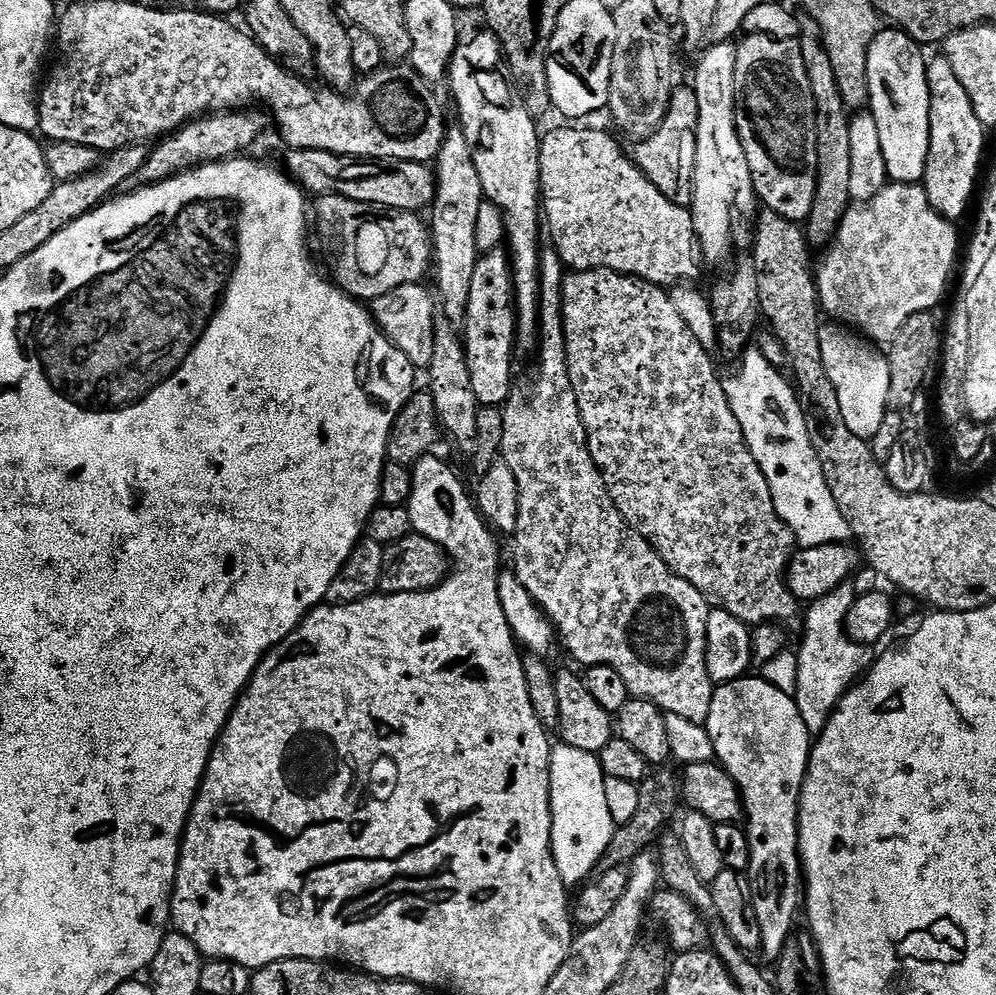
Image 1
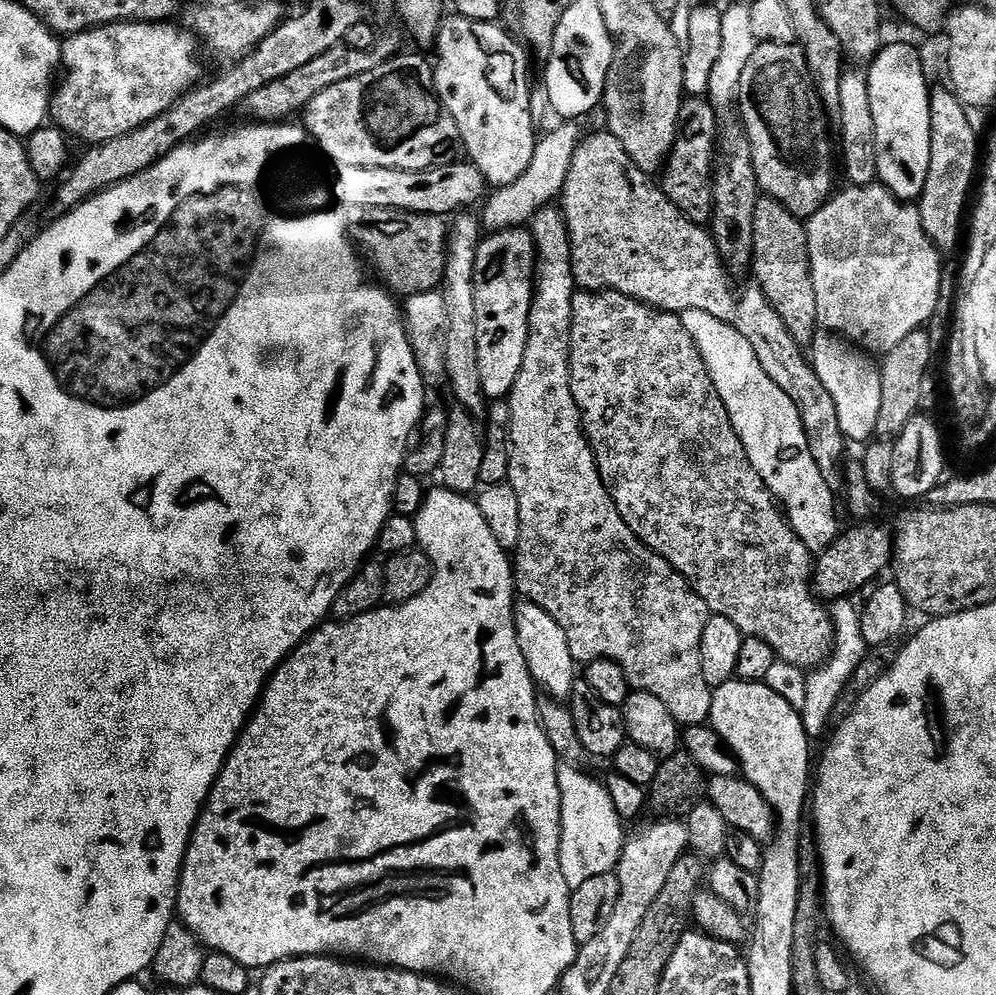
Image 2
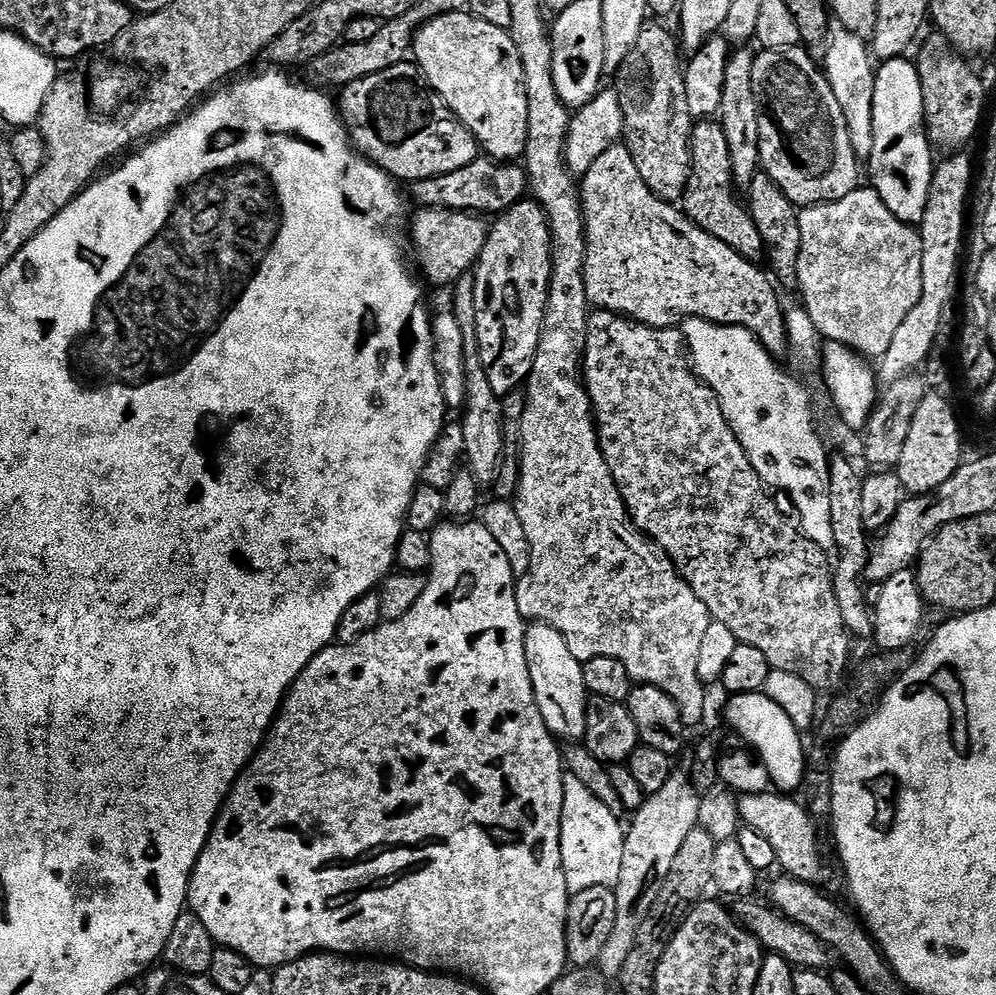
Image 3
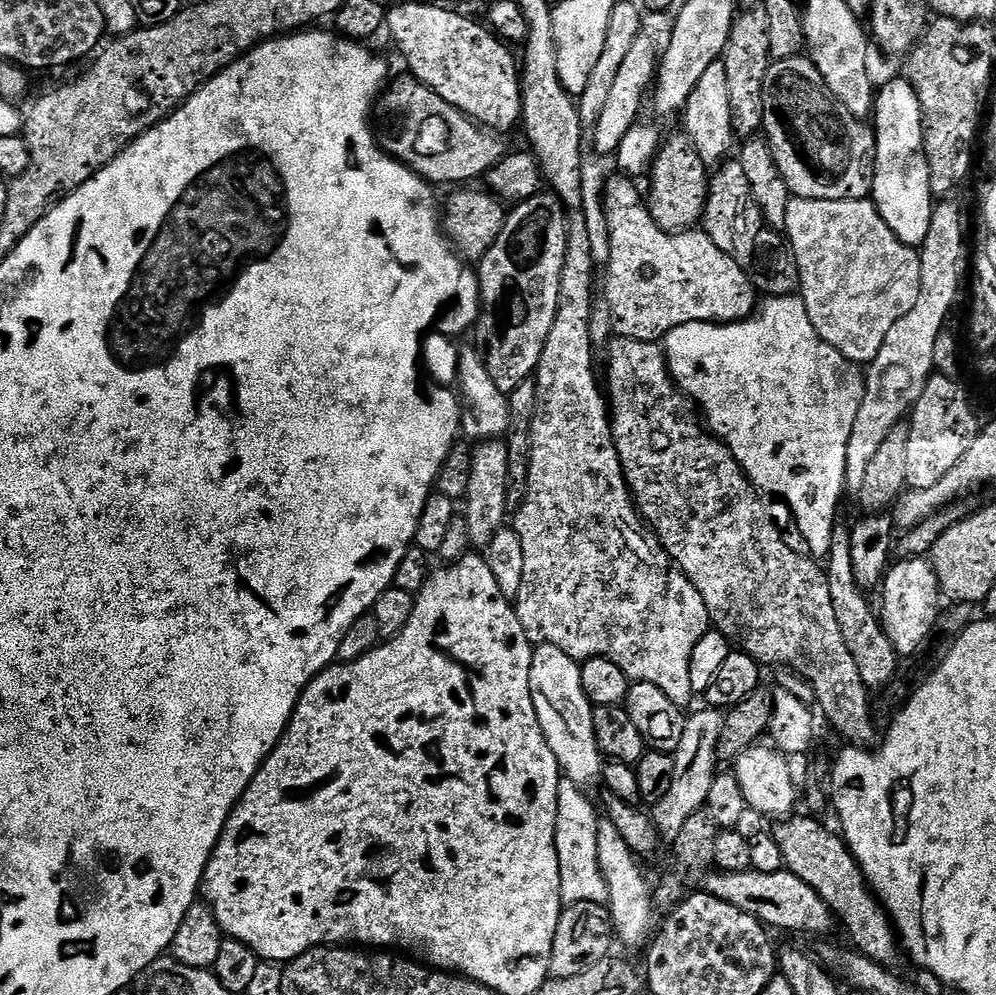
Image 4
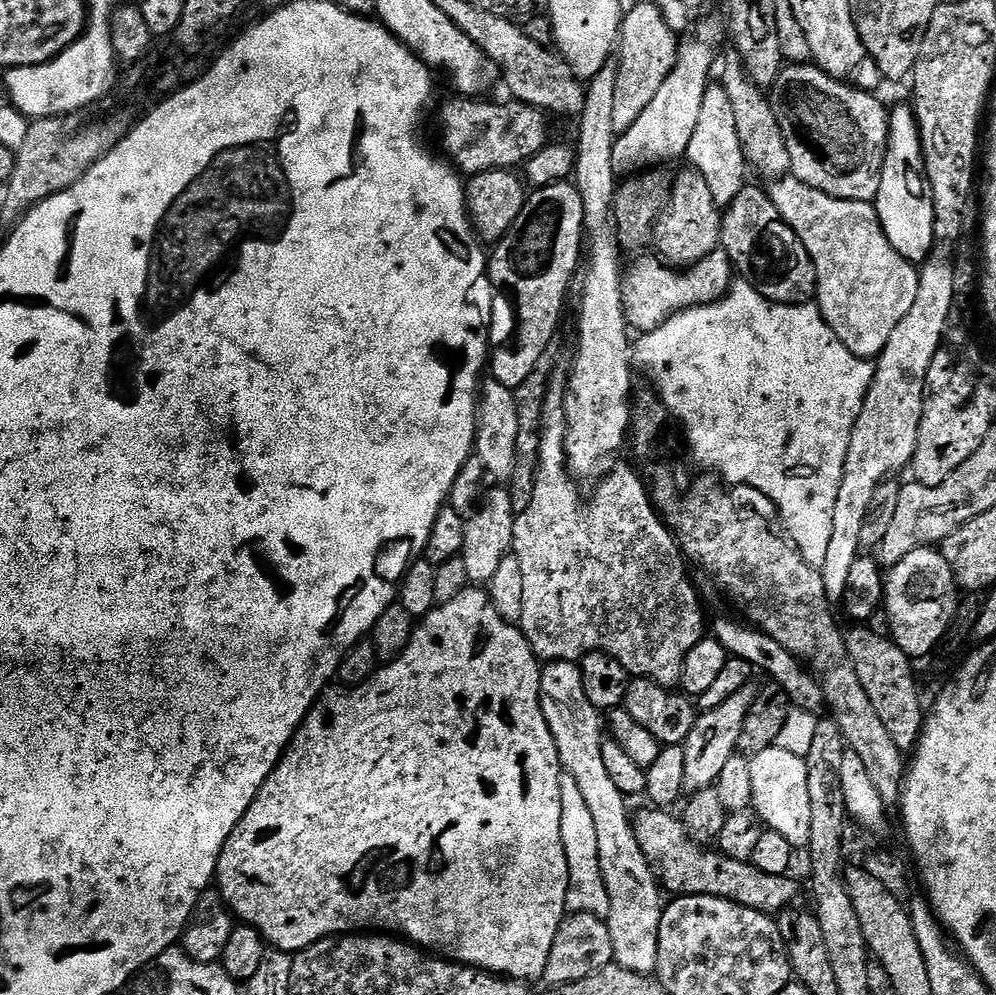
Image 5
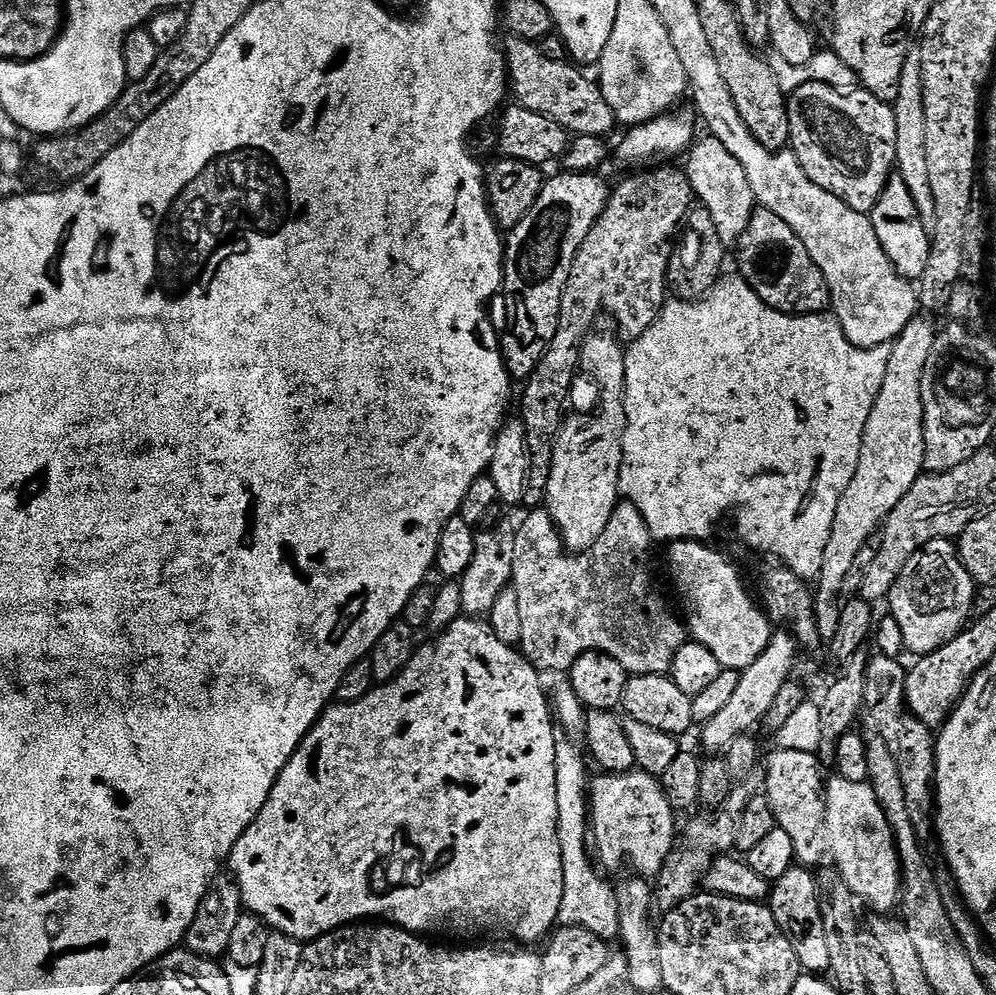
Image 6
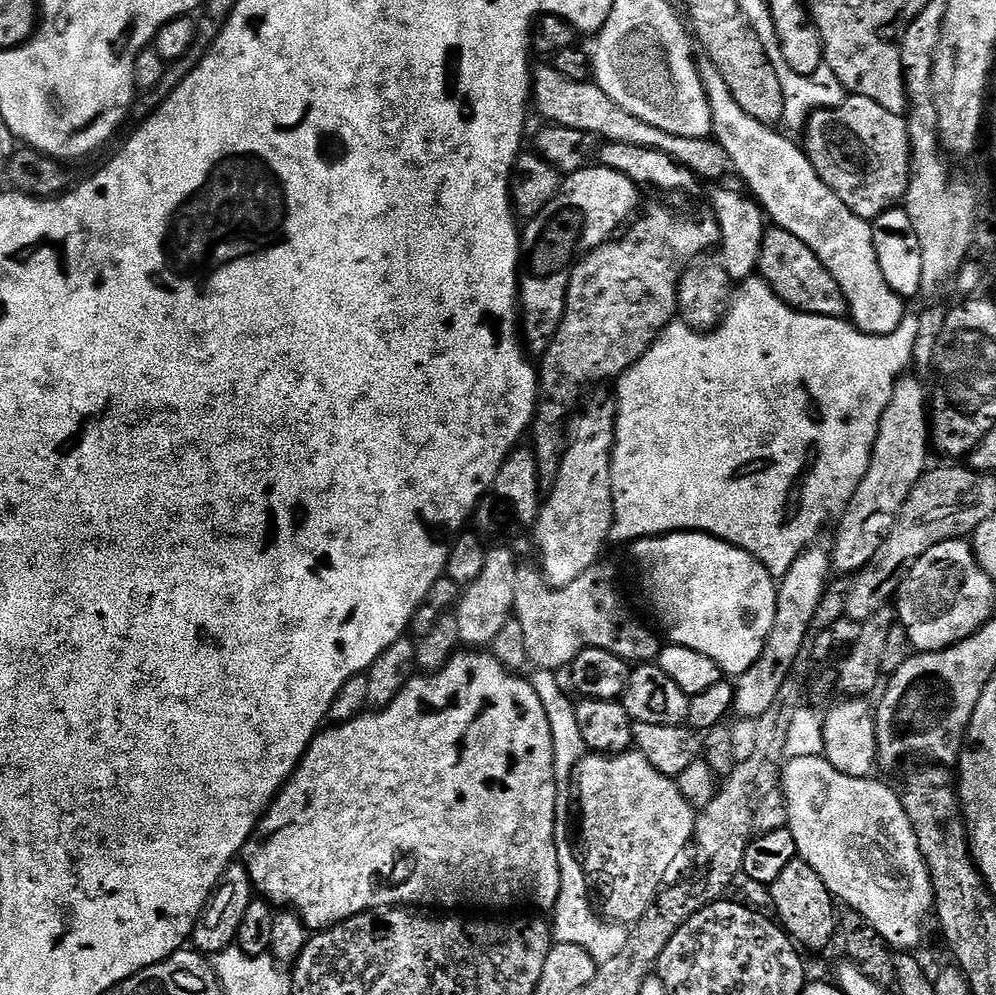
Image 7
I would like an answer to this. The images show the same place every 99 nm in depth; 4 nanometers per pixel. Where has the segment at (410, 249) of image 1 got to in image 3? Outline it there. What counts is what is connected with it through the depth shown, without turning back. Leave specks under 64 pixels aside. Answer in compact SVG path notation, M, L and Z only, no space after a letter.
M420 208L416 221L412 224L412 244L416 247L416 256L420 259L420 268L432 284L455 285L461 276L467 276L476 267L482 250L486 246L489 221L475 212L459 212L449 208Z

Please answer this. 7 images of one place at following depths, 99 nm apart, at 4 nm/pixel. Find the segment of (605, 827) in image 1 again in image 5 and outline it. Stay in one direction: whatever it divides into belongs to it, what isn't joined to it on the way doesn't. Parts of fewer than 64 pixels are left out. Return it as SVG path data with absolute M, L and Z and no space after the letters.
M567 774L560 777L562 790L562 846L566 850L568 863L568 893L566 909L569 913L585 912L595 916L607 917L610 910L610 899L603 882L602 869L598 862L598 845L594 831L594 818L582 798L582 790L578 790L578 782Z

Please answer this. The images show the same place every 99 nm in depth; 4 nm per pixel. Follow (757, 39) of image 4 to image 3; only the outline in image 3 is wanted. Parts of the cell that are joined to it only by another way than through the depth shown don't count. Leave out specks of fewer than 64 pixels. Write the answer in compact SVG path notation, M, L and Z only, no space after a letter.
M748 46L740 48L731 53L726 66L726 82L722 82L722 106L718 113L718 122L726 134L726 143L730 146L730 166L732 167L732 183L737 189L746 190L750 182L754 182L757 172L761 171L760 166L760 135L758 134L758 102L754 98L754 84L752 82L752 71L757 58L755 51L751 52Z

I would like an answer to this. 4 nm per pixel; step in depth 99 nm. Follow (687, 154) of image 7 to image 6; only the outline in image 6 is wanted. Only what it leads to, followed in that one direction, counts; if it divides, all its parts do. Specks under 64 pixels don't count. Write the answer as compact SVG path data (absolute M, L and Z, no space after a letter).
M517 36L509 39L509 44L503 45L505 61L508 65L508 79L510 81L510 92L514 97L515 103L526 110L534 110L534 114L542 114L542 118L550 118L553 122L558 122L569 134L578 136L599 136L608 138L615 128L618 128L618 121L614 110L610 110L610 102L602 94L599 83L588 76L583 76L572 62L563 60L554 62L554 58L546 58L546 54L540 49L539 43L523 40Z

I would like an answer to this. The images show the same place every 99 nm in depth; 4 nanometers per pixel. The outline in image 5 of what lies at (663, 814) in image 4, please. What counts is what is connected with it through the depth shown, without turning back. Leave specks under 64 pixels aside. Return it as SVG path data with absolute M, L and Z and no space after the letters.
M750 682L746 686L742 686L742 690L738 690L738 694L726 698L726 702L722 702L722 706L709 712L700 712L697 715L694 726L682 745L686 754L685 793L691 794L703 788L713 787L722 774L726 762L730 762L730 758L737 755L743 722L746 721L746 716L750 713L751 706L754 705L757 691L757 685Z

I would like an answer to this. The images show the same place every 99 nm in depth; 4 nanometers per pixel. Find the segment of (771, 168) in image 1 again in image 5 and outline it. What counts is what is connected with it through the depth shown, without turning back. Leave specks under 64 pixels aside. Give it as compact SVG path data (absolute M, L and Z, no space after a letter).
M788 64L781 67L778 78L770 89L772 109L782 126L782 138L790 150L791 175L806 186L839 200L875 201L882 182L882 166L888 149L889 109L879 100L879 95L861 92L843 79L829 76L821 68L807 64Z

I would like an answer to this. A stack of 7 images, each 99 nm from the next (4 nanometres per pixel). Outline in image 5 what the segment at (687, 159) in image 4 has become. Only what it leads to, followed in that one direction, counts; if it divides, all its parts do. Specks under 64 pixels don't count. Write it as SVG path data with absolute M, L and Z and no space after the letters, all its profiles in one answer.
M695 170L676 172L672 182L672 193L668 204L660 214L654 229L654 248L669 265L681 270L689 264L697 264L711 252L720 248L721 205L714 202L714 194L710 194L710 185L706 178Z

